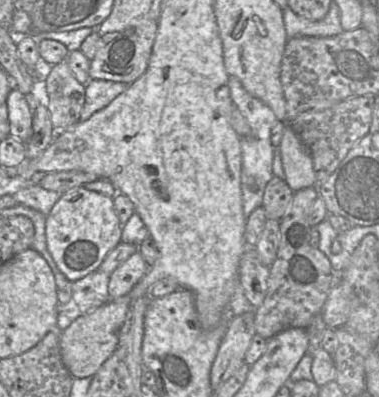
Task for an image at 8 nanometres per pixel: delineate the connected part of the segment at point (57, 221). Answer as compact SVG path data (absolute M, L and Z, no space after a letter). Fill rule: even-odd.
M82 185L62 194L46 216L45 232L48 251L58 269L74 282L96 271L109 252L121 242L122 225L115 211L113 198Z

